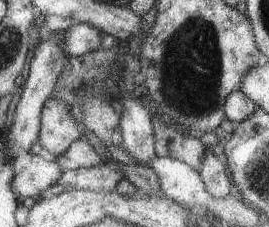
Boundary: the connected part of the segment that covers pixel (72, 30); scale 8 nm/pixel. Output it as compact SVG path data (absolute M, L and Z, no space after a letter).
M82 22L70 25L65 31L63 50L70 56L89 57L90 52L101 46L102 34L94 24Z

